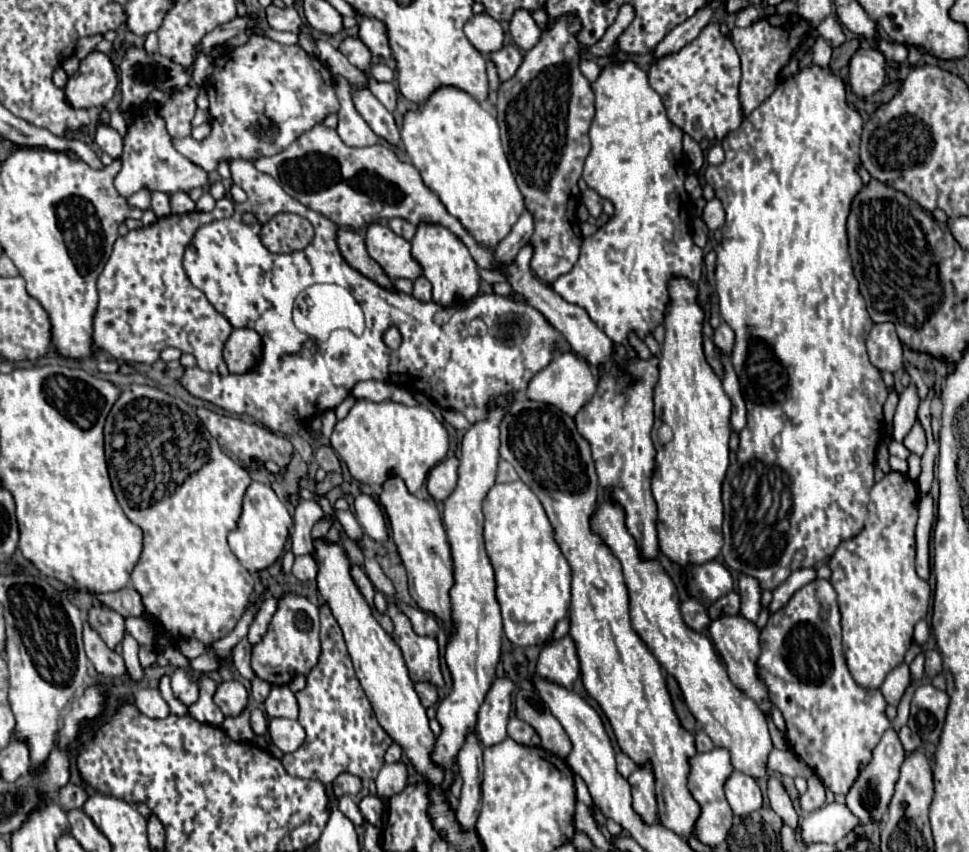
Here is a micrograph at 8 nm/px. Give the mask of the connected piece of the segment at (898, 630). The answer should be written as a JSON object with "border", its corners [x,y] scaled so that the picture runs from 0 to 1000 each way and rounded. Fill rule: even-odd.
{"border":[[[918,554],[898,575],[896,592],[896,610],[892,622],[865,641],[861,653],[857,655],[859,667],[859,688],[865,695],[865,709],[869,718],[869,756],[875,784],[885,800],[885,805],[902,810],[908,808],[912,796],[933,777],[933,770],[941,756],[943,735],[958,718],[960,688],[945,674],[943,667],[943,620],[947,608],[947,589],[949,577],[947,570],[939,566],[937,559]]]}

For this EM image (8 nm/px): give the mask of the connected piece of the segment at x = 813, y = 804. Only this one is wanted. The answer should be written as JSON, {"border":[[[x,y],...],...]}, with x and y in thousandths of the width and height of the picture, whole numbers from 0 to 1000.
{"border":[[[838,911],[838,913],[836,913],[834,930],[826,934],[826,951],[828,951],[830,955],[834,955],[834,953],[846,948],[846,946],[850,944],[850,939],[852,939],[850,923],[848,923],[848,918],[846,918],[842,911]]]}

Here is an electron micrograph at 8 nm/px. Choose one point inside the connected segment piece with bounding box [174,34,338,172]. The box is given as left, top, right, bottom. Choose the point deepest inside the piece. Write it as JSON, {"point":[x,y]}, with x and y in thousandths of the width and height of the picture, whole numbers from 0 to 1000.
{"point":[270,101]}

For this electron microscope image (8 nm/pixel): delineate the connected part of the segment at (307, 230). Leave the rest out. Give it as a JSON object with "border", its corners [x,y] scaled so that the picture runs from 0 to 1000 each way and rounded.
{"border":[[[308,251],[283,254],[283,282],[272,282],[281,296],[314,293],[324,277],[320,261]]]}

